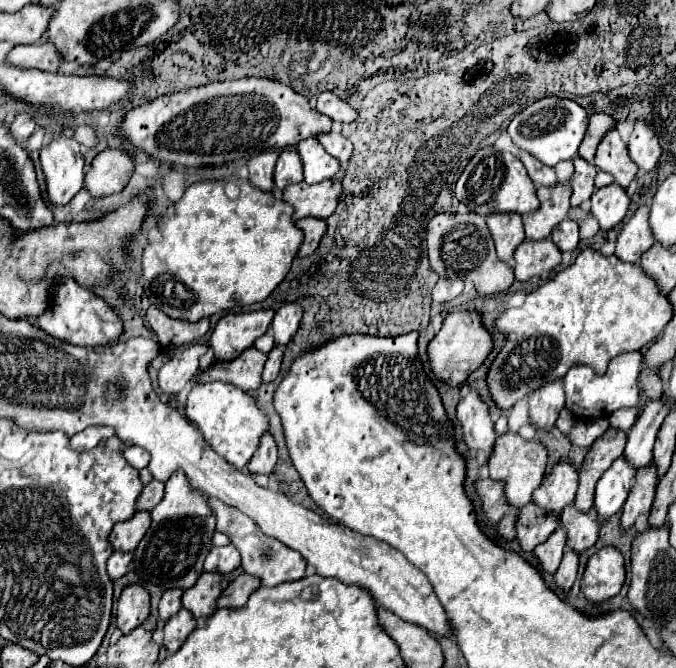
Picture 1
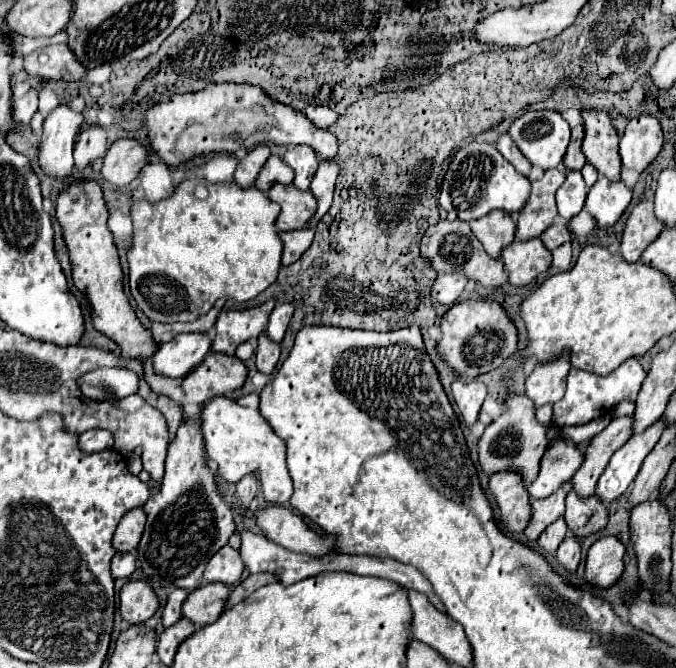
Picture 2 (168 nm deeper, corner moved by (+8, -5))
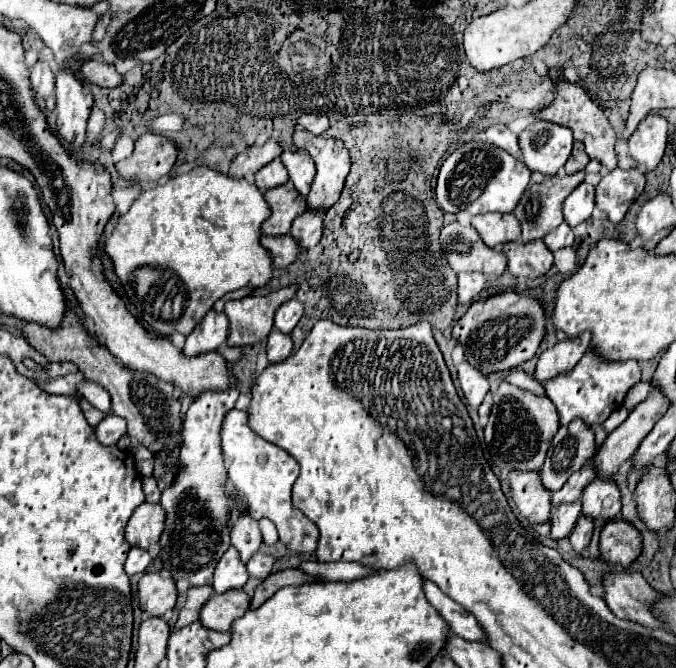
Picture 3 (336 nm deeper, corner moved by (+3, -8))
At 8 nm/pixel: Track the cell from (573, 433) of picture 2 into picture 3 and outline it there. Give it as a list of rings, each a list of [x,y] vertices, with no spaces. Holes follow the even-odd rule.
[[[622,406],[622,408],[618,408],[616,412],[612,412],[612,416],[608,416],[608,420],[604,422],[604,430],[606,430],[606,432],[612,432],[612,430],[618,428],[626,418],[628,418],[628,410]]]

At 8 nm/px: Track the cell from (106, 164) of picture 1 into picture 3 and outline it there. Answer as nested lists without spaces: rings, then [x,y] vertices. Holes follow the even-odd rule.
[[[142,134],[136,140],[134,154],[116,164],[116,170],[134,182],[158,182],[170,174],[178,156],[178,144],[160,134]]]

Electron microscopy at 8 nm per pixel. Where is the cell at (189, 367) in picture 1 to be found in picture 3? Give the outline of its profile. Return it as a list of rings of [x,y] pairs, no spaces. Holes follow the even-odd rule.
[[[210,310],[200,324],[192,330],[192,334],[186,338],[184,344],[184,354],[194,356],[194,354],[204,354],[210,350],[216,350],[222,342],[228,338],[228,318],[224,312],[214,312]]]

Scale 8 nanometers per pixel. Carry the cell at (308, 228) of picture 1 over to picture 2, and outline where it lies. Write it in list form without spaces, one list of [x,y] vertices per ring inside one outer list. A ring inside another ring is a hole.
[[[299,229],[299,231],[287,231],[287,233],[279,233],[279,237],[283,239],[283,265],[291,265],[295,263],[311,245],[315,235],[315,229]]]

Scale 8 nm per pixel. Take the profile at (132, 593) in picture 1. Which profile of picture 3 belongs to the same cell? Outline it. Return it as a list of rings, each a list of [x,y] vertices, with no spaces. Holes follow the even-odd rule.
[[[160,572],[144,574],[138,582],[138,596],[140,608],[144,612],[148,612],[150,616],[164,616],[176,604],[176,582]]]

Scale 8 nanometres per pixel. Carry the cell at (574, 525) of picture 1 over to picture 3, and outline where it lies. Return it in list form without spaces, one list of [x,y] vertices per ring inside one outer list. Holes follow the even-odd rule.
[[[596,478],[582,492],[582,514],[594,520],[612,520],[620,508],[620,490],[612,478]]]

